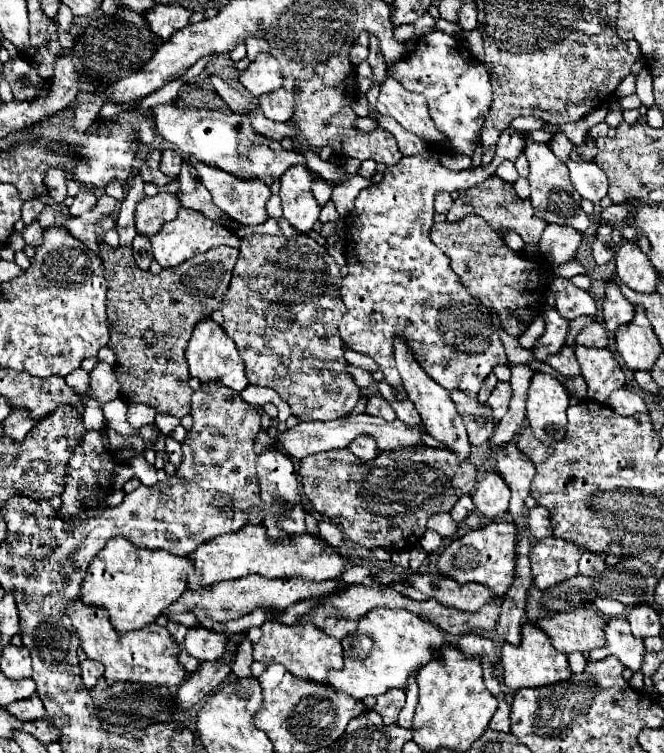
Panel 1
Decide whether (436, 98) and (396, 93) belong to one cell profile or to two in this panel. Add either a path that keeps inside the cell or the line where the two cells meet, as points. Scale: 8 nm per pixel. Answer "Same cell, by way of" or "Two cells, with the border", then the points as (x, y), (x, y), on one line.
Two cells, with the border (388, 78), (396, 79), (409, 91), (425, 96), (429, 106), (429, 113), (432, 115), (434, 122), (448, 136), (448, 140), (444, 145), (429, 145)

